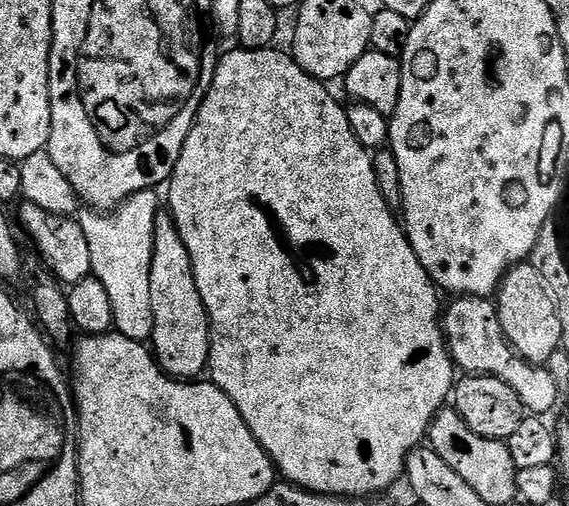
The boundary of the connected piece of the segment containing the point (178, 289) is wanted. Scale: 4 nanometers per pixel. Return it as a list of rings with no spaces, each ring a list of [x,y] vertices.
[[[168,212],[160,213],[154,220],[154,256],[150,264],[150,308],[154,312],[154,332],[150,346],[161,368],[177,380],[199,379],[208,369],[212,329],[208,326],[208,313],[202,304],[198,284],[194,280],[194,264],[190,260],[190,252],[186,252],[186,244],[174,224],[171,213]]]

